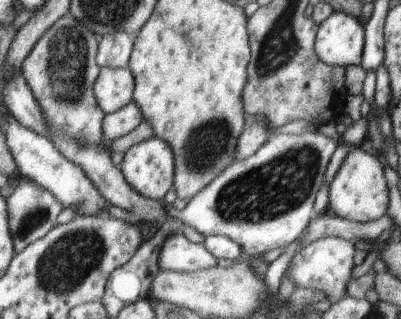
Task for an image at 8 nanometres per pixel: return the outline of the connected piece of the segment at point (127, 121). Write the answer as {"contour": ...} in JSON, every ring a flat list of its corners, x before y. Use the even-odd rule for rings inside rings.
{"contour":[[133,100,119,112,105,115,103,120,104,137,109,141,124,137,133,129,136,129,142,123,142,120,142,111]]}

